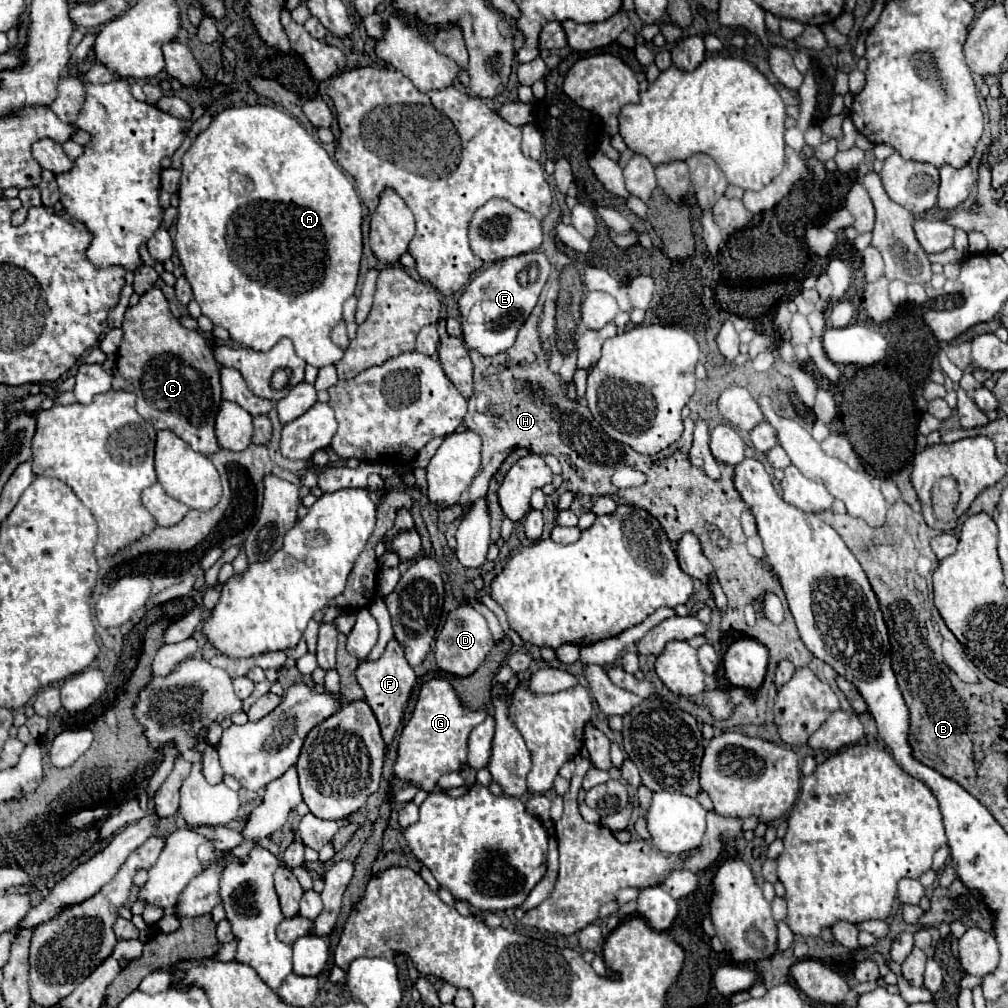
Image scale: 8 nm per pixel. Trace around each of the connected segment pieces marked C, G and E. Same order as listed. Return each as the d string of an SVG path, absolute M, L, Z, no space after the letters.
M150 288L136 306L128 306L122 322L122 344L116 356L112 388L128 386L138 400L136 410L156 430L170 430L192 450L212 456L220 450L214 426L222 404L220 364L212 358L204 336L184 328L170 312L160 288Z
M448 680L426 682L418 694L418 702L412 712L412 718L408 720L408 724L400 734L394 774L412 784L420 784L420 788L426 792L432 792L440 774L458 772L460 764L466 762L468 734L488 714L492 714L490 708L472 712L466 706L462 706Z
M528 252L506 258L482 270L462 292L458 310L462 318L462 338L470 350L484 356L496 356L514 346L514 340L534 310L538 296L548 280L550 262L544 252Z

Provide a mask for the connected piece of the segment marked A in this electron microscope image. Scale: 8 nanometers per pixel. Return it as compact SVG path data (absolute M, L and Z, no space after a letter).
M262 104L228 108L220 112L212 120L212 124L202 134L198 134L198 138L182 158L182 178L180 178L178 198L180 204L178 204L174 246L184 266L184 276L192 286L194 300L202 308L202 314L208 316L214 326L226 328L234 342L260 352L270 350L280 338L290 338L294 342L296 354L306 364L314 364L316 368L336 364L338 360L342 360L344 348L340 348L330 340L330 330L342 320L342 304L356 290L360 260L362 260L362 204L346 172L328 156L324 146L298 124L294 116L286 114L284 110L262 106Z

